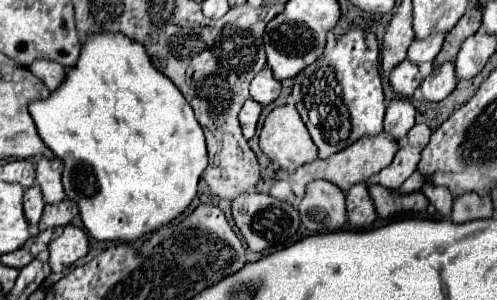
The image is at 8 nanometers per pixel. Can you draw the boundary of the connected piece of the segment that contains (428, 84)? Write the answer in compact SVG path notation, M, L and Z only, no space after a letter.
M445 63L439 69L431 71L431 75L425 77L425 81L421 83L421 93L425 101L437 103L443 101L457 85L457 77L455 77L455 67L453 63Z

